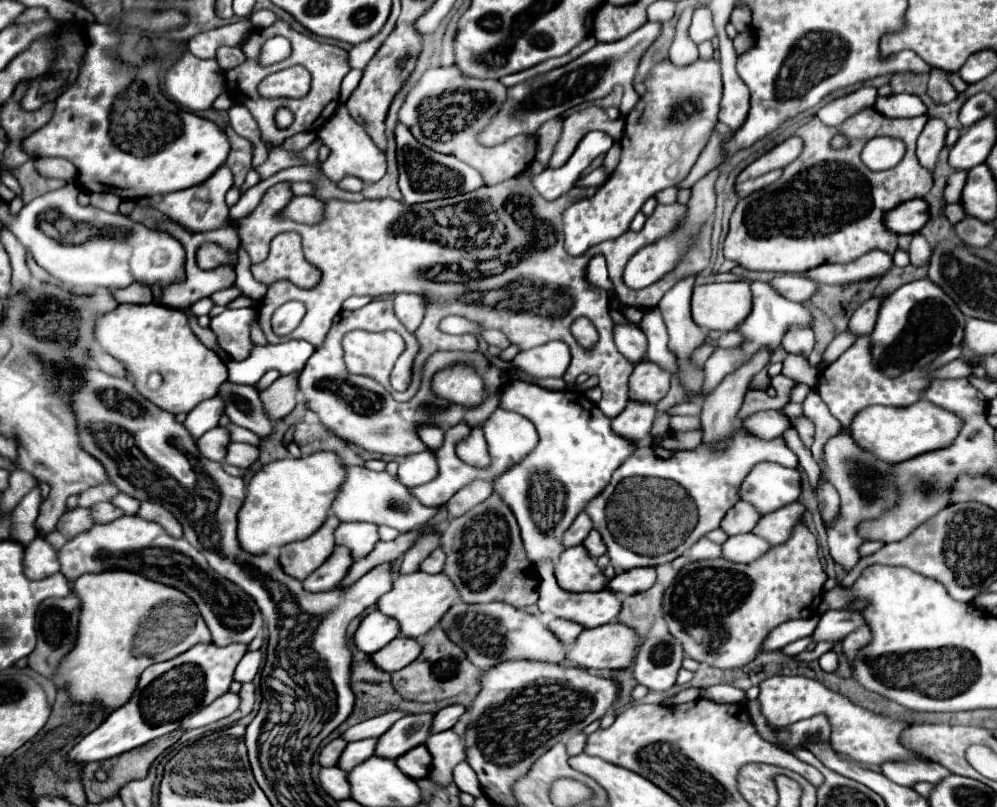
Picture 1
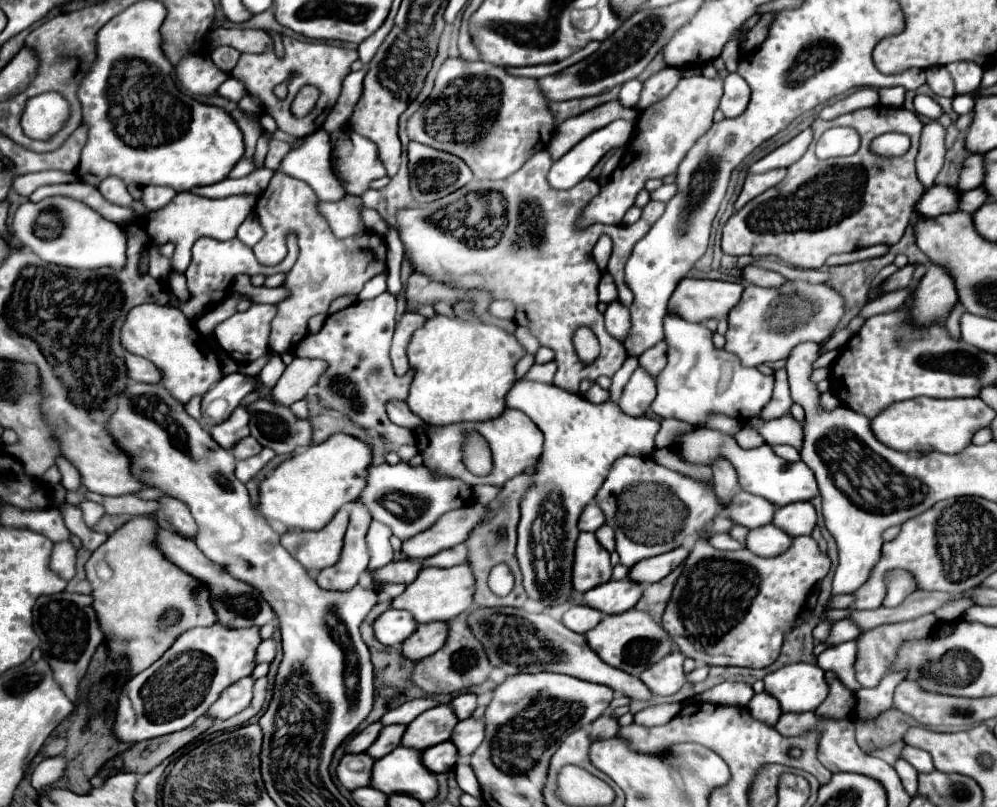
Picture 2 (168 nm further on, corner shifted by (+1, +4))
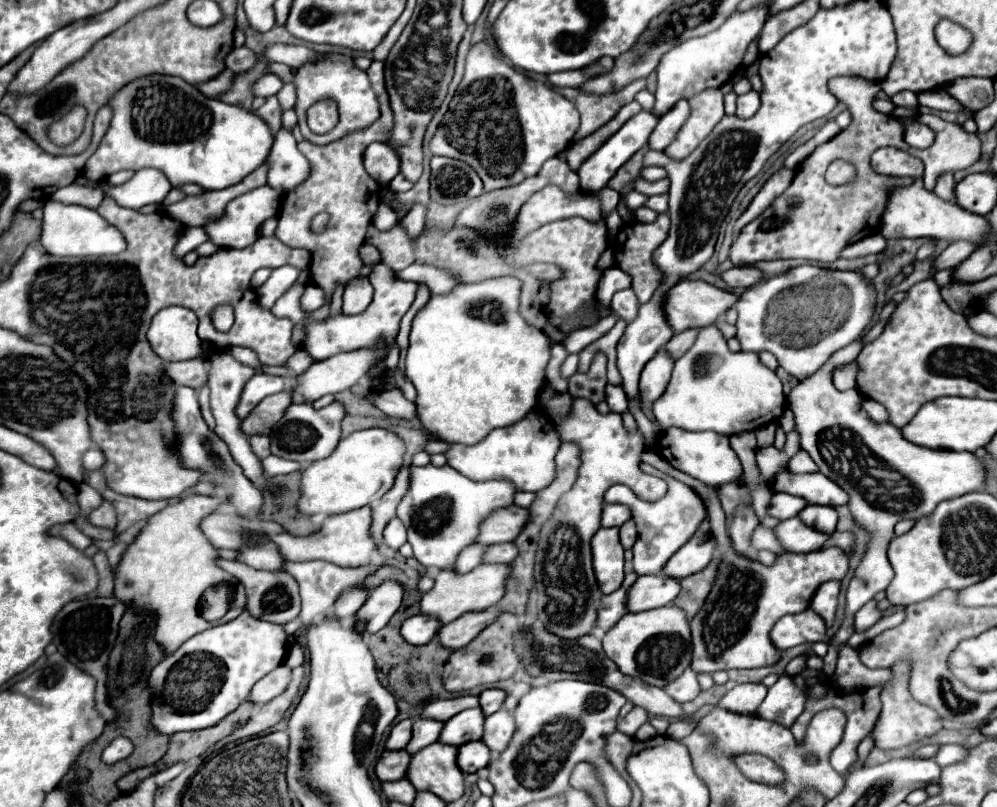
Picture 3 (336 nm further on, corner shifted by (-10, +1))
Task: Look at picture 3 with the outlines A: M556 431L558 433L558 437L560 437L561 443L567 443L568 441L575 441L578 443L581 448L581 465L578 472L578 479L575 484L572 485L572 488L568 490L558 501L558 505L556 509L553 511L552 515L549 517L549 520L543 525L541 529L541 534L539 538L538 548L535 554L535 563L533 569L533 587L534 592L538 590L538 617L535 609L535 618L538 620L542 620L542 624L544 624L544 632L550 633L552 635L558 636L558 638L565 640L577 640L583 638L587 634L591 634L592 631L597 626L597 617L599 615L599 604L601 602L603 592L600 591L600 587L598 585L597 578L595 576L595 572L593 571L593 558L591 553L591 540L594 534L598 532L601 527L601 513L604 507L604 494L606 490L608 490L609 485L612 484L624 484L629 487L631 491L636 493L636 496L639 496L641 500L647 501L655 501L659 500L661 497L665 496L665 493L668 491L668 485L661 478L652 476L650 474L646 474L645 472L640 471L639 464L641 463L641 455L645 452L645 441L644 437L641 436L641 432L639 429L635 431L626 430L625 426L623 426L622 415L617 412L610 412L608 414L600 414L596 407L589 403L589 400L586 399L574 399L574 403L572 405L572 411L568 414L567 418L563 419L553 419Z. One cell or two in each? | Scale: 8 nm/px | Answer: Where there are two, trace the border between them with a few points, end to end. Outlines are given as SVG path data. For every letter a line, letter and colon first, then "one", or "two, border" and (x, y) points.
A: one

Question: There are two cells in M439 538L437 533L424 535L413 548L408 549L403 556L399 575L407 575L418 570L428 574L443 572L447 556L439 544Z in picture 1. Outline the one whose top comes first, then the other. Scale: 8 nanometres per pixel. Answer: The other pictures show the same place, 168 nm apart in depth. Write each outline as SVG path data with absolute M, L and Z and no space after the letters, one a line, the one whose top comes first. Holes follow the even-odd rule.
M437 533L424 535L413 545L413 548L408 549L408 552L403 556L399 575L418 571L420 564L429 557L434 549L440 546L439 538L440 536Z
M440 545L420 564L419 570L428 574L441 573L445 567L446 559L446 553L444 553Z

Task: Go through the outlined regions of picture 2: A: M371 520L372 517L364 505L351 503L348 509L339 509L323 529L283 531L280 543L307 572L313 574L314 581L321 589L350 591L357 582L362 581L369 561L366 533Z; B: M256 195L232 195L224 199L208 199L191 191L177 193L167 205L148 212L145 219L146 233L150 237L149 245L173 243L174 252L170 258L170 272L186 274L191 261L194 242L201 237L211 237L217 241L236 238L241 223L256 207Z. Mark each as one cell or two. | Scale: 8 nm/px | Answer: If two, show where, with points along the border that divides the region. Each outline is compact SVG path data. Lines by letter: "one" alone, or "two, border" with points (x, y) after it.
A: two, border (348, 508), (349, 517), (338, 558), (333, 564), (312, 573)
B: one

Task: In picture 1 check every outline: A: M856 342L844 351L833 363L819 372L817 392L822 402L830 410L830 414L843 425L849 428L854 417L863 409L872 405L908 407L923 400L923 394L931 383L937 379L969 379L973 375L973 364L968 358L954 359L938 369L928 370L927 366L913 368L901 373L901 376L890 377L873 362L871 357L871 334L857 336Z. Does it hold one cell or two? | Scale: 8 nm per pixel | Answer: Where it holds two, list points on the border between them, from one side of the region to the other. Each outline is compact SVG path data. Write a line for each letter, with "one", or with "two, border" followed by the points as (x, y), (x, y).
A: one

